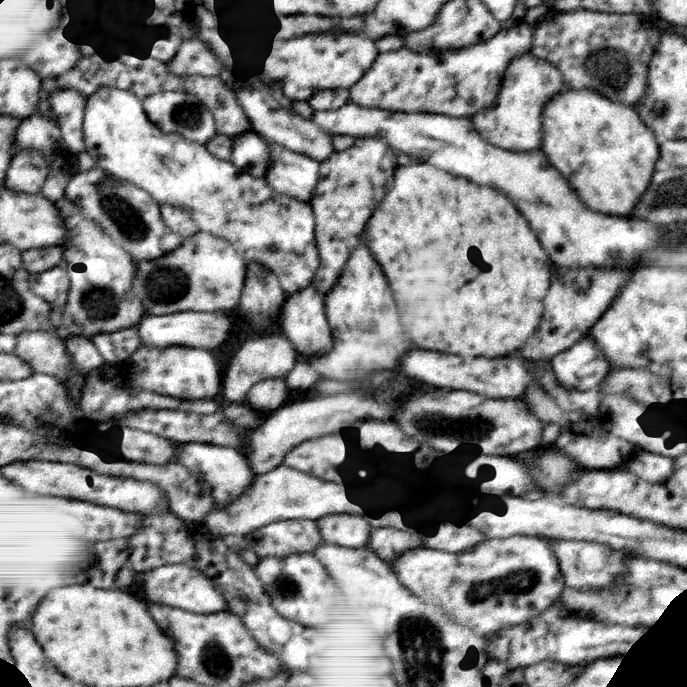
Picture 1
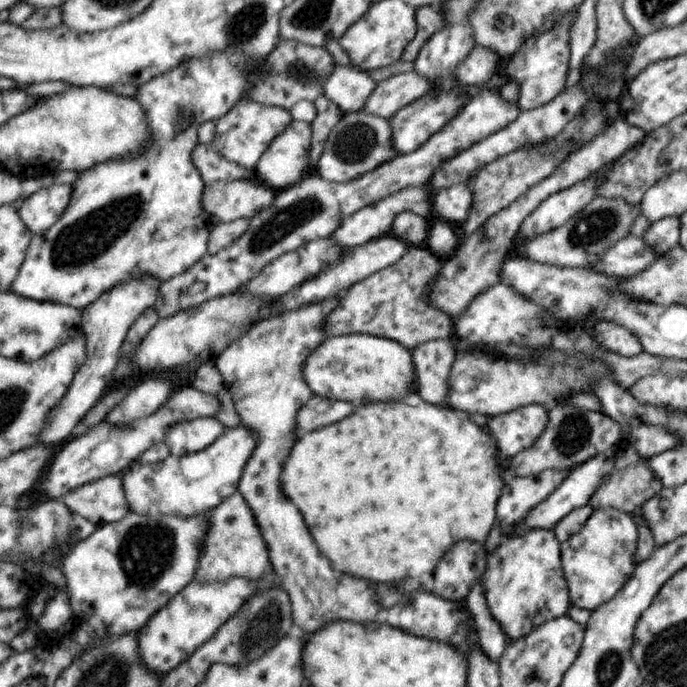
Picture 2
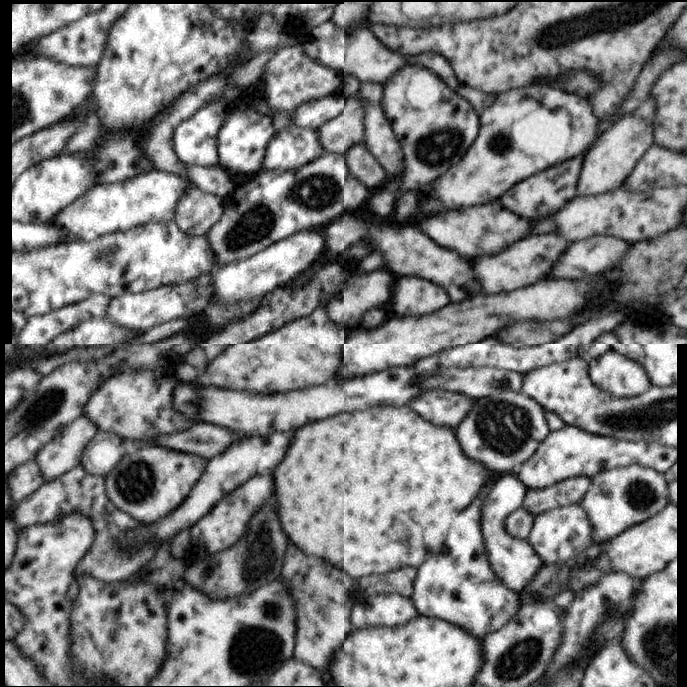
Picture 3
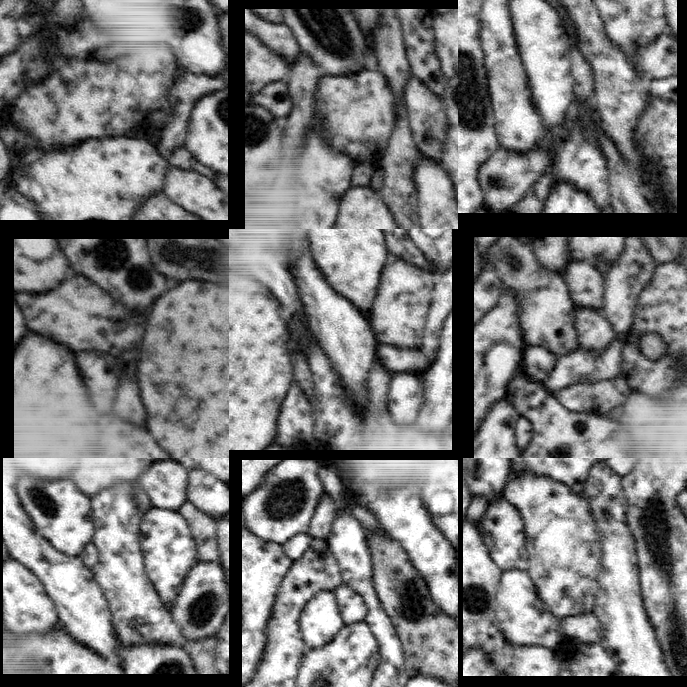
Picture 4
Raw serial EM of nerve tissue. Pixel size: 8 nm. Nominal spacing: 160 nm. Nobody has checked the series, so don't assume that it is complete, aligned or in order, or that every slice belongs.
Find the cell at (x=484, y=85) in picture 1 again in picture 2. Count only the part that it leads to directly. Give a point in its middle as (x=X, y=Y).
(x=525, y=587)

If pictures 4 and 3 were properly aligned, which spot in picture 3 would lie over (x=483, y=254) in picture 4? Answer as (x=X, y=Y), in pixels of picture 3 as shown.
(x=251, y=249)

